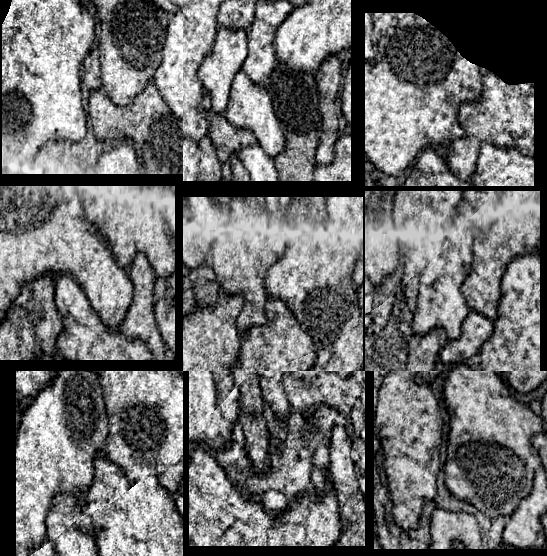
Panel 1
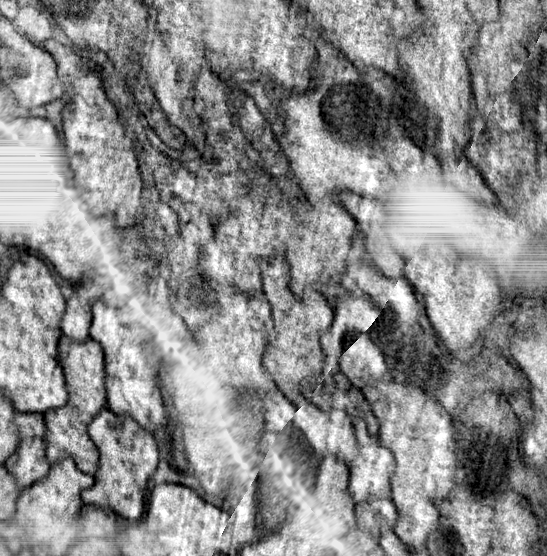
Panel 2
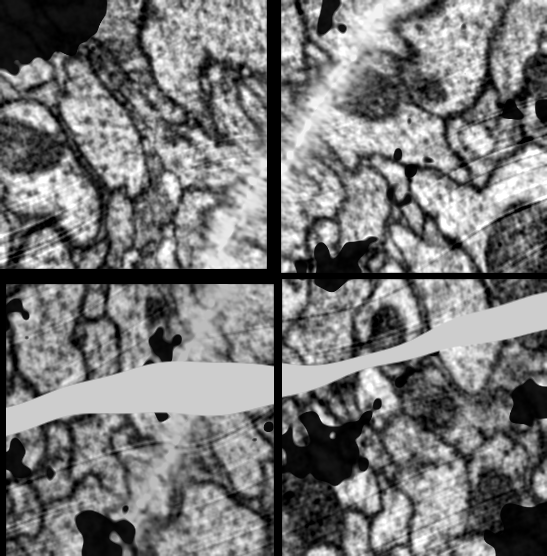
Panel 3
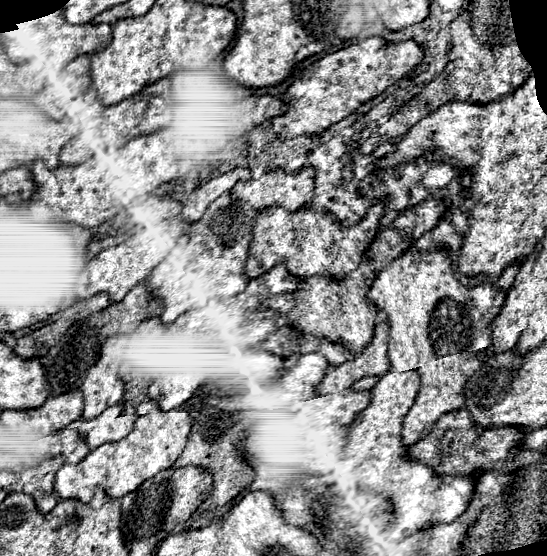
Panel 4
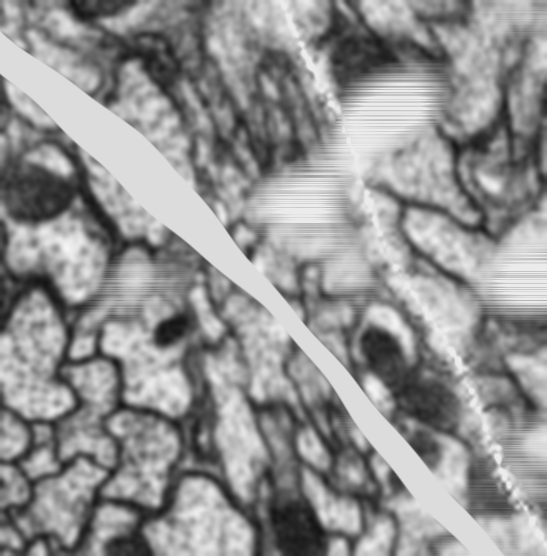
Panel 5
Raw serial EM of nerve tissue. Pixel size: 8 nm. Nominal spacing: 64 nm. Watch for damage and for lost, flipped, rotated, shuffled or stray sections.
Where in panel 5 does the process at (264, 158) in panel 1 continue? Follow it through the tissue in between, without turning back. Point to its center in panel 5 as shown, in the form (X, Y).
(309, 446)

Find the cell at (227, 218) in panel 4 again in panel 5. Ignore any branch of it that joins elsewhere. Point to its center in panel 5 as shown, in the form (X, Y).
(268, 332)

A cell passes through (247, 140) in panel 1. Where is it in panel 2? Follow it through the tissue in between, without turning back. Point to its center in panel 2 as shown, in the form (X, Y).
(339, 395)

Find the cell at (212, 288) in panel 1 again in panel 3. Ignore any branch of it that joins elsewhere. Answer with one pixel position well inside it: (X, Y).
(376, 260)

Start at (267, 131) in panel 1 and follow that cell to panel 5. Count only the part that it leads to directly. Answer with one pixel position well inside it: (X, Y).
(343, 516)

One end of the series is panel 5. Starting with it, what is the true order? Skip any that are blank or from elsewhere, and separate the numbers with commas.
5, 3, 2, 4, 1

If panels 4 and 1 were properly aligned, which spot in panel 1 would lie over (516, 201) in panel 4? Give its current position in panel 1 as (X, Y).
(226, 523)

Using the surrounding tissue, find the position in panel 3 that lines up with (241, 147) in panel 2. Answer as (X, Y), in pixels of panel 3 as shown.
(238, 120)

